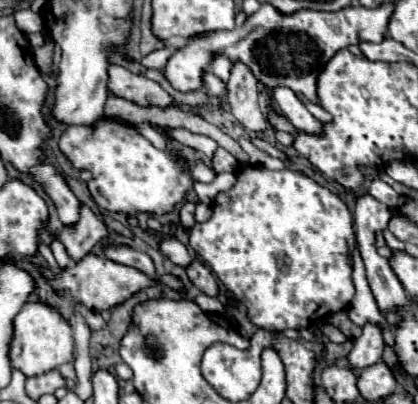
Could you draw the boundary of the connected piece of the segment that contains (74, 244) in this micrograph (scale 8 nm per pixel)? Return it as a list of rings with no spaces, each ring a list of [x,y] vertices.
[[[81,206],[81,216],[75,226],[65,226],[61,232],[61,242],[67,254],[79,262],[103,236],[113,234],[87,206]]]

